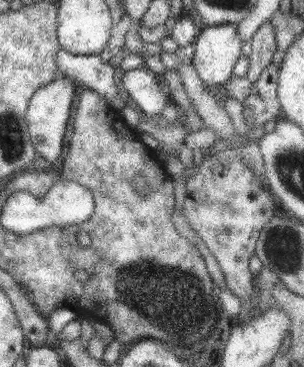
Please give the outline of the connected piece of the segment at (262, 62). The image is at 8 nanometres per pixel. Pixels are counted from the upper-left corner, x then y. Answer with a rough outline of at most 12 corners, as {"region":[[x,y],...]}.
{"region":[[270,21],[260,26],[250,43],[245,78],[254,83],[272,63],[277,50]]}

